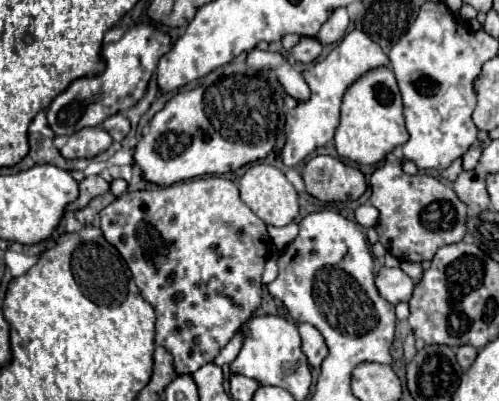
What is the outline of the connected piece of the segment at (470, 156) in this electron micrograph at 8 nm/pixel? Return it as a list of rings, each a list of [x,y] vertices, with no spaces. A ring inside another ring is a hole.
[[[474,143],[464,155],[462,155],[462,161],[464,161],[464,169],[474,169],[480,161],[480,153],[482,153],[482,147],[478,143]]]

